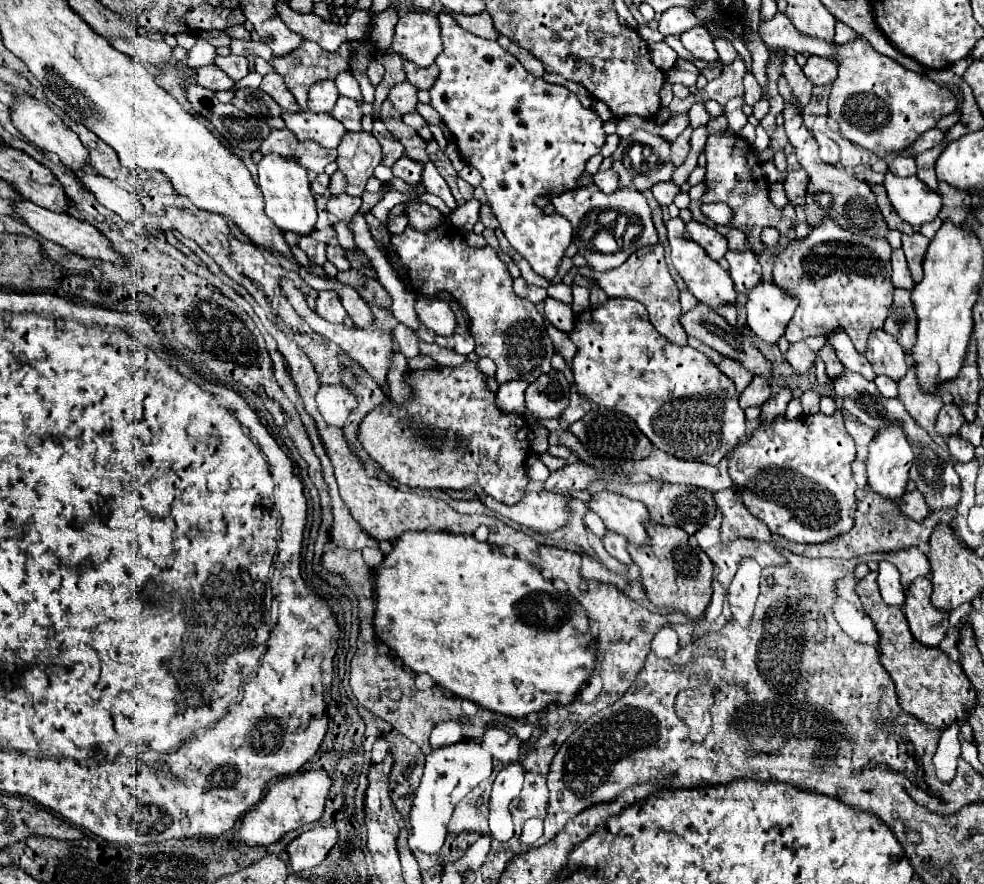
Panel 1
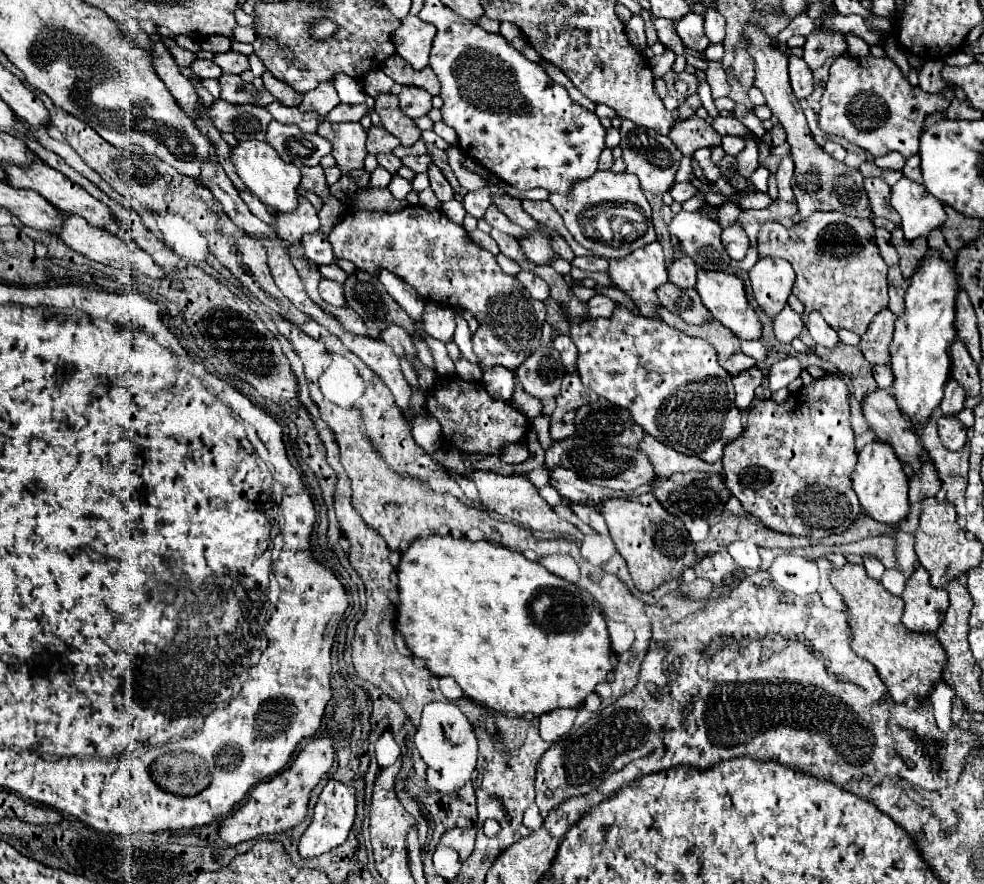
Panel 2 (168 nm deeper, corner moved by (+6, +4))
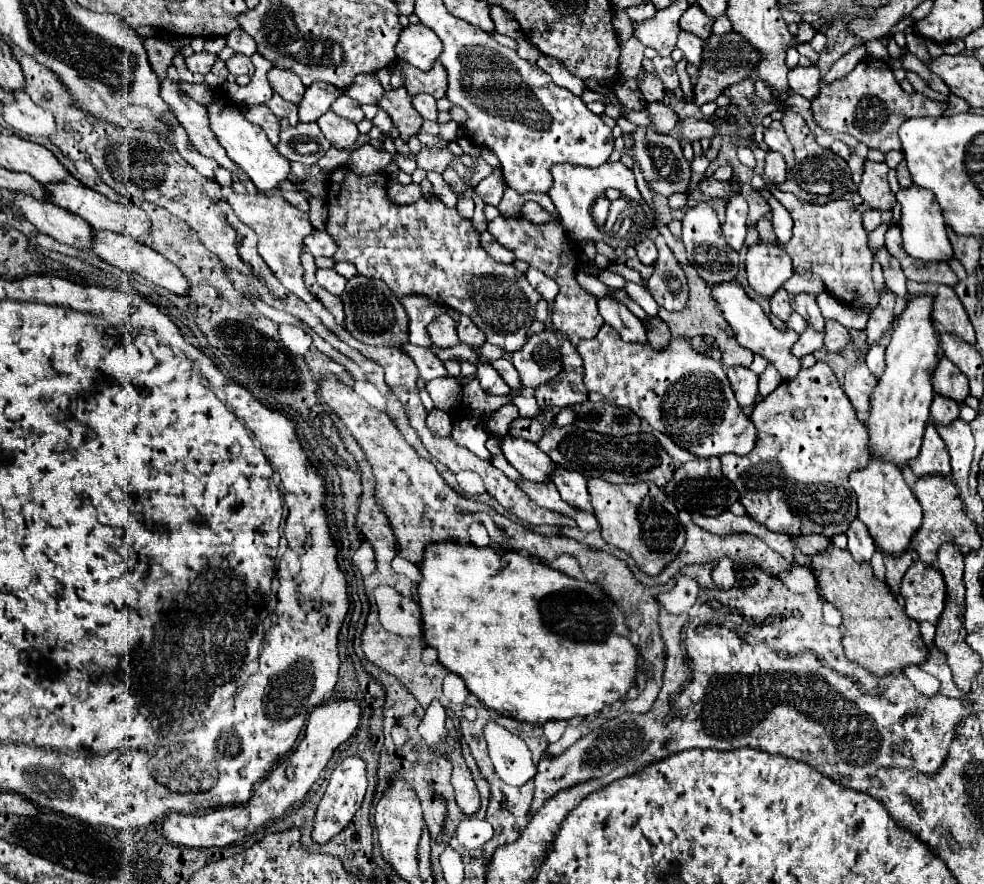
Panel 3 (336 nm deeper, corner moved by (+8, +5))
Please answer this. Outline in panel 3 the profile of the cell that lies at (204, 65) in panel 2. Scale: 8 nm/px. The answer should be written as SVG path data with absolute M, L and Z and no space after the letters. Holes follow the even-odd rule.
M200 51L200 53L194 53L192 57L186 59L186 69L192 71L192 73L206 75L212 69L214 61L216 61L216 55L212 55L208 51Z

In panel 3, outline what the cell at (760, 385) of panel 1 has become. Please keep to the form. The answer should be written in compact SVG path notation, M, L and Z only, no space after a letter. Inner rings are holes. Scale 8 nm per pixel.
M730 367L730 369L726 369L726 375L736 393L736 401L742 407L754 405L756 397L758 397L758 375L744 367Z

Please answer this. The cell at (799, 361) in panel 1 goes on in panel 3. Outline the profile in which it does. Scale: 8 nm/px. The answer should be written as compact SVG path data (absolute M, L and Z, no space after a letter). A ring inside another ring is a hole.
M780 289L772 299L770 299L770 309L772 313L782 319L782 321L788 321L788 317L792 315L792 305L790 305L790 297L786 293L786 289Z

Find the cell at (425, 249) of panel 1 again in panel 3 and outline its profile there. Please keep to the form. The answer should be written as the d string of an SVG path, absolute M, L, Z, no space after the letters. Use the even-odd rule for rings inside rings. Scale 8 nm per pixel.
M338 167L330 175L328 187L328 221L326 231L338 245L334 261L350 261L356 265L358 275L382 279L396 297L404 295L426 295L434 303L442 301L444 305L468 315L480 331L486 335L486 341L502 347L508 355L512 351L520 351L520 347L528 341L530 325L534 323L534 313L538 301L542 297L534 291L534 287L526 281L524 273L514 269L512 265L504 265L494 261L480 247L480 233L472 227L472 221L462 219L456 209L448 209L440 199L424 199L420 197L412 205L394 205L386 197L388 175L374 173L368 177L358 177L346 167Z

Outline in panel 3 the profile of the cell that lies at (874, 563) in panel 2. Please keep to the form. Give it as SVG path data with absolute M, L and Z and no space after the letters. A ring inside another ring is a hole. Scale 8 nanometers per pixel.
M858 519L848 527L846 537L848 537L848 551L852 553L852 557L856 561L870 563L870 559L876 551L876 545L872 543L872 537L868 535L868 529Z

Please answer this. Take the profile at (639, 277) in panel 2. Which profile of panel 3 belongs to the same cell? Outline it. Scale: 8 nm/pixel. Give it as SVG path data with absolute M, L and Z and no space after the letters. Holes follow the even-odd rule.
M652 239L642 241L636 249L638 249L638 259L640 259L642 263L656 263L656 259L658 259L658 249L656 249L656 245L654 245Z

